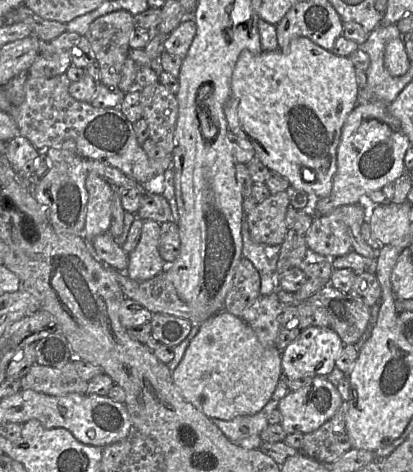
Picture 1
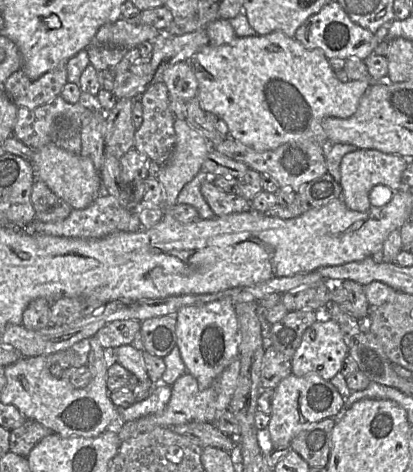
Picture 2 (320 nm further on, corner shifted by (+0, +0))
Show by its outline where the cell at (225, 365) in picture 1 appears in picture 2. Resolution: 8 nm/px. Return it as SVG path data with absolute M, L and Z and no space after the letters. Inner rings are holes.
M239 357L234 359L206 389L200 389L196 378L187 371L171 385L172 394L165 408L157 413L122 423L118 430L121 442L155 427L168 427L191 422L210 422L229 409L240 374Z

